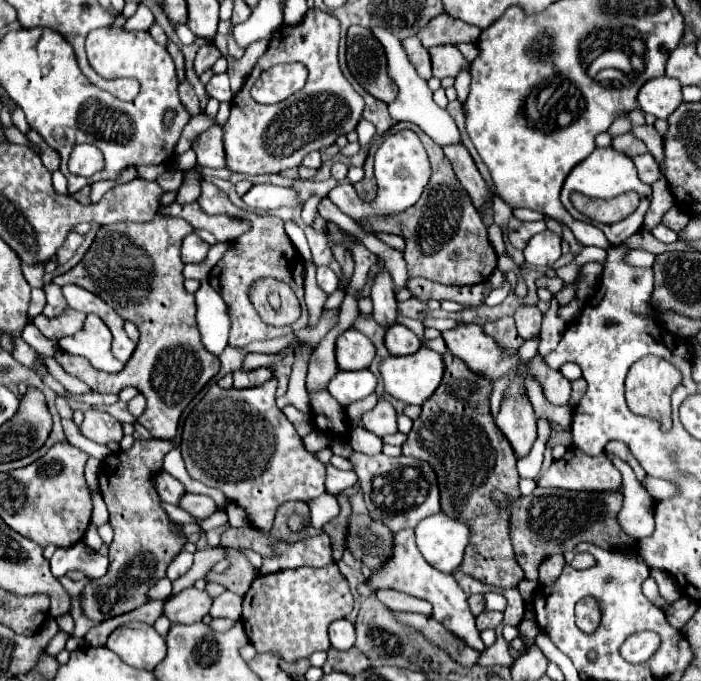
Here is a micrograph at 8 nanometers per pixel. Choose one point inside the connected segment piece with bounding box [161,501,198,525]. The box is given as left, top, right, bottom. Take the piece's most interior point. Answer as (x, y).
(177, 514)

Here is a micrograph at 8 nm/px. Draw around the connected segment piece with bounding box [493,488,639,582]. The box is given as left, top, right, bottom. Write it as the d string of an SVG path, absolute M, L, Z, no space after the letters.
M535 488L529 496L519 496L517 500L507 500L499 490L493 490L493 502L503 508L509 508L509 534L515 548L519 566L525 572L525 578L539 578L539 564L551 554L563 554L575 548L581 542L591 542L603 550L633 554L639 556L639 542L623 532L617 522L617 514L623 506L623 492L573 492L561 488Z

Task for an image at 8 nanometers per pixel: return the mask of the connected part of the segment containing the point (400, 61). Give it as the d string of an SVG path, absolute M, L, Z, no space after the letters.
M371 26L373 36L381 42L385 56L387 56L387 74L389 78L397 84L397 98L389 104L389 114L395 120L407 120L417 124L433 142L437 142L439 146L447 146L447 144L461 144L461 134L455 126L455 120L451 118L451 114L445 108L439 108L433 102L433 92L427 86L427 82L415 72L413 64L409 62L405 48L401 44L401 40L397 36L393 36L387 28L379 28L379 26Z

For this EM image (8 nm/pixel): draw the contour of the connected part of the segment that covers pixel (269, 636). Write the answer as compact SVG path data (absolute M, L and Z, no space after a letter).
M329 564L323 568L295 568L281 570L269 576L261 574L251 584L249 592L243 598L243 626L249 636L249 642L257 648L257 652L275 652L287 662L295 662L299 658L309 658L317 650L329 650L327 628L333 620L345 618L353 610L353 594L349 590L347 580L339 572L337 564Z

